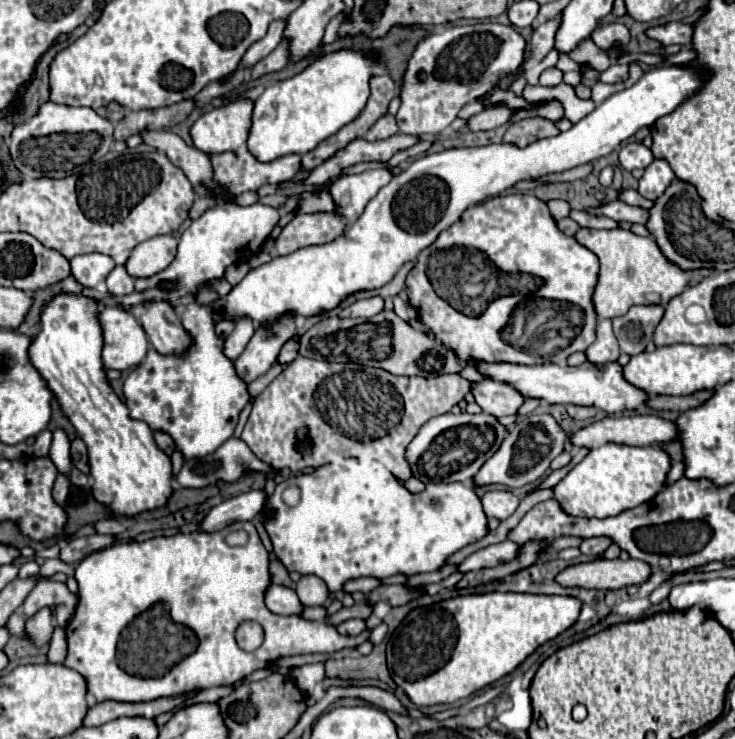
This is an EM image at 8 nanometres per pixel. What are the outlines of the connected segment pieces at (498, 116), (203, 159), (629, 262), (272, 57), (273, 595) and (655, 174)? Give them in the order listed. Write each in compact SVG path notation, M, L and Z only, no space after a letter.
M502 107L487 108L470 117L467 121L467 127L473 132L492 130L508 122L514 113L515 110Z
M149 130L143 132L141 136L145 144L165 152L169 160L173 160L173 164L177 164L177 168L185 172L185 176L191 180L193 186L209 184L213 188L213 180L209 180L209 176L213 176L213 170L209 158L201 150L187 146L177 134L167 130Z
M581 228L575 234L575 240L589 248L601 264L599 278L593 290L593 306L599 318L617 318L623 316L635 304L649 304L647 296L657 294L661 304L667 304L673 296L681 294L695 272L681 272L681 268L673 268L665 256L661 256L653 238L635 236L631 230L587 230Z
M285 38L285 40L281 40L281 44L279 44L269 56L265 56L263 60L259 60L259 62L251 68L251 78L259 78L259 76L263 76L263 74L281 70L281 68L289 62L289 56L291 56L289 40Z
M271 584L265 592L265 606L273 614L299 614L303 610L303 604L299 602L295 590Z
M653 160L647 168L643 178L639 180L639 194L655 200L657 196L661 196L661 192L669 186L669 182L675 178L675 172L671 170L667 160Z

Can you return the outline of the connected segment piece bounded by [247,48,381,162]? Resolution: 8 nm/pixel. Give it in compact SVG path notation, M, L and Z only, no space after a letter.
M345 48L319 56L303 72L265 88L255 100L249 152L261 162L271 162L285 154L311 152L319 142L337 134L363 112L371 96L369 80L379 66L379 54Z

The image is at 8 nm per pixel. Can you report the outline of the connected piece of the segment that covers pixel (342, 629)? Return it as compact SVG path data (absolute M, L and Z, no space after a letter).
M351 618L337 626L339 634L361 634L363 630L365 630L365 622L361 618Z

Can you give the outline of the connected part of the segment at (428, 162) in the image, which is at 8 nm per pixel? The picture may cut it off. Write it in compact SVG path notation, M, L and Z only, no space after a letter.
M659 66L643 74L633 86L607 98L589 116L573 124L571 130L561 132L561 136L537 140L529 148L501 142L481 148L443 150L417 158L381 188L367 204L363 216L337 240L301 248L289 256L277 256L251 270L233 286L227 302L221 300L219 306L223 306L227 318L249 316L255 324L267 324L285 312L297 316L323 314L357 290L381 288L405 262L415 260L423 248L431 246L443 230L457 222L469 206L499 196L519 180L563 172L611 154L637 130L653 126L659 118L695 96L709 76L711 72L703 66Z

